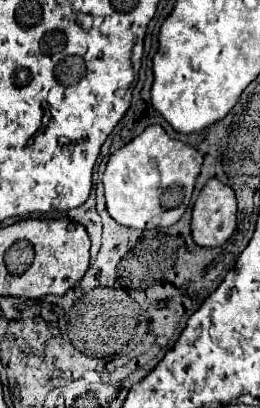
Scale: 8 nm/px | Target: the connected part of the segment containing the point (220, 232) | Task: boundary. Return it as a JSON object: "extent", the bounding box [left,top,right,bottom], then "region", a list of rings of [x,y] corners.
{"extent":[192,179,236,247],"region":[[[210,179],[192,207],[192,237],[200,247],[224,245],[236,229],[236,197],[234,191]]]}

